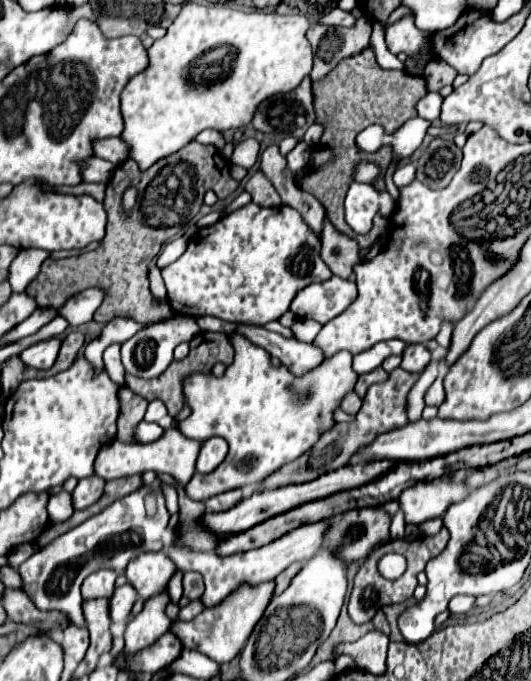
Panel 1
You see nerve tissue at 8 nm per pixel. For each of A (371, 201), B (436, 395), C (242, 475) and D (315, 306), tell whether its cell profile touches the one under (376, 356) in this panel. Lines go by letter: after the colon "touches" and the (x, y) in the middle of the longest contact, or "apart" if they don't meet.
A: apart
B: apart
C: touches (352, 366)
D: apart

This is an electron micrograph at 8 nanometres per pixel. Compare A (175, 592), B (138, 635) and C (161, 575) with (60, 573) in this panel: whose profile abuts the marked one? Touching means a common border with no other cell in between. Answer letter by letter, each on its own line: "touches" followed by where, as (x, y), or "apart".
A: apart
B: apart
C: touches (140, 554)

